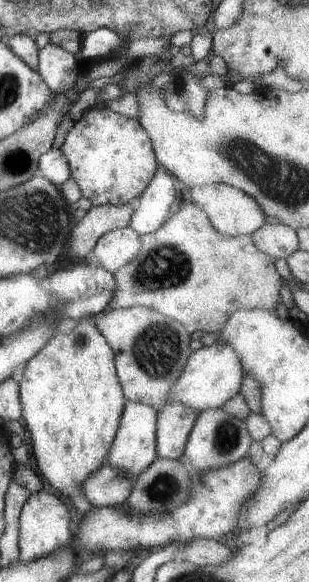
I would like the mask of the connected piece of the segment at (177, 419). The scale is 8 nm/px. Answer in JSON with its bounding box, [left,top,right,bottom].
[156,403,195,460]

